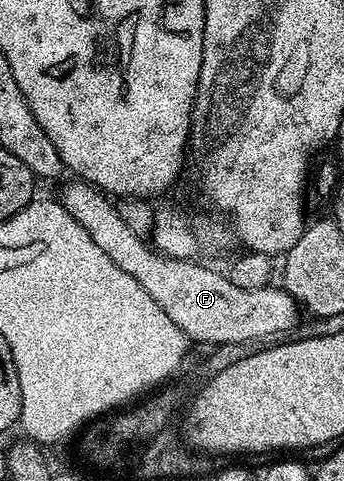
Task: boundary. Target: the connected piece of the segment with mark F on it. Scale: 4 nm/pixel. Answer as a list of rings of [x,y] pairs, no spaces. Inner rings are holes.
[[[69,181],[62,186],[62,195],[60,195],[62,207],[84,228],[84,232],[88,232],[88,236],[92,236],[92,240],[96,240],[97,246],[104,251],[104,256],[108,256],[108,260],[112,260],[112,264],[116,264],[120,272],[128,272],[128,276],[132,276],[132,280],[136,280],[140,288],[144,288],[144,292],[148,292],[148,296],[152,296],[152,300],[156,300],[156,304],[160,304],[160,308],[168,312],[172,324],[176,324],[176,328],[184,331],[191,343],[244,342],[254,344],[257,338],[270,338],[273,334],[282,334],[297,324],[300,307],[286,289],[274,284],[253,288],[252,291],[238,288],[232,284],[230,277],[223,271],[221,274],[220,271],[213,270],[210,266],[201,266],[201,261],[169,258],[166,254],[157,253],[153,245],[148,244],[147,239],[136,236],[135,232],[124,224],[117,205],[103,191],[96,186],[91,186],[88,182]]]

